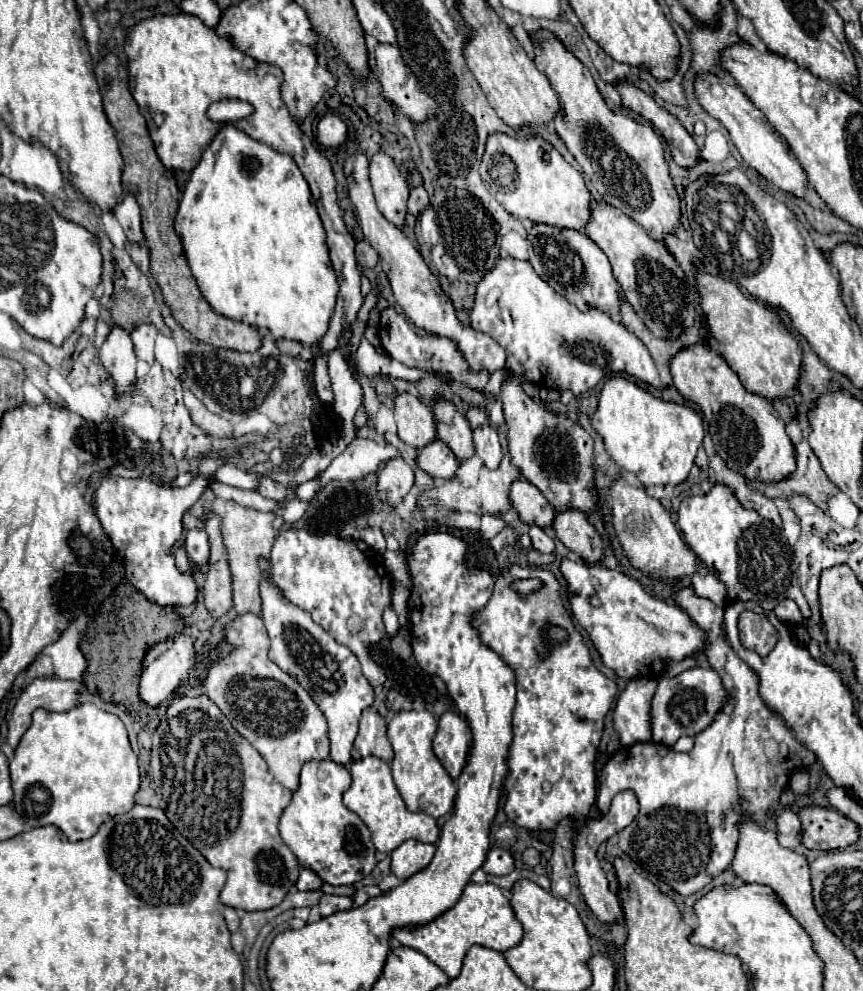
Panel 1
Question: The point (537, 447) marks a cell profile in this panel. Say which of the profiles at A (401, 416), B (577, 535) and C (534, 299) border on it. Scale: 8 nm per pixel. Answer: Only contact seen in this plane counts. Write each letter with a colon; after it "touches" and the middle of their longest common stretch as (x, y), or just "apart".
A: apart
B: touches (576, 509)
C: touches (516, 375)

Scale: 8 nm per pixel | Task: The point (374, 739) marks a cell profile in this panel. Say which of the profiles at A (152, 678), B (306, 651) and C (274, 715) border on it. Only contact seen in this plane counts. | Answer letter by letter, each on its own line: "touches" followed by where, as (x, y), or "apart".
A: apart
B: touches (357, 730)
C: apart

